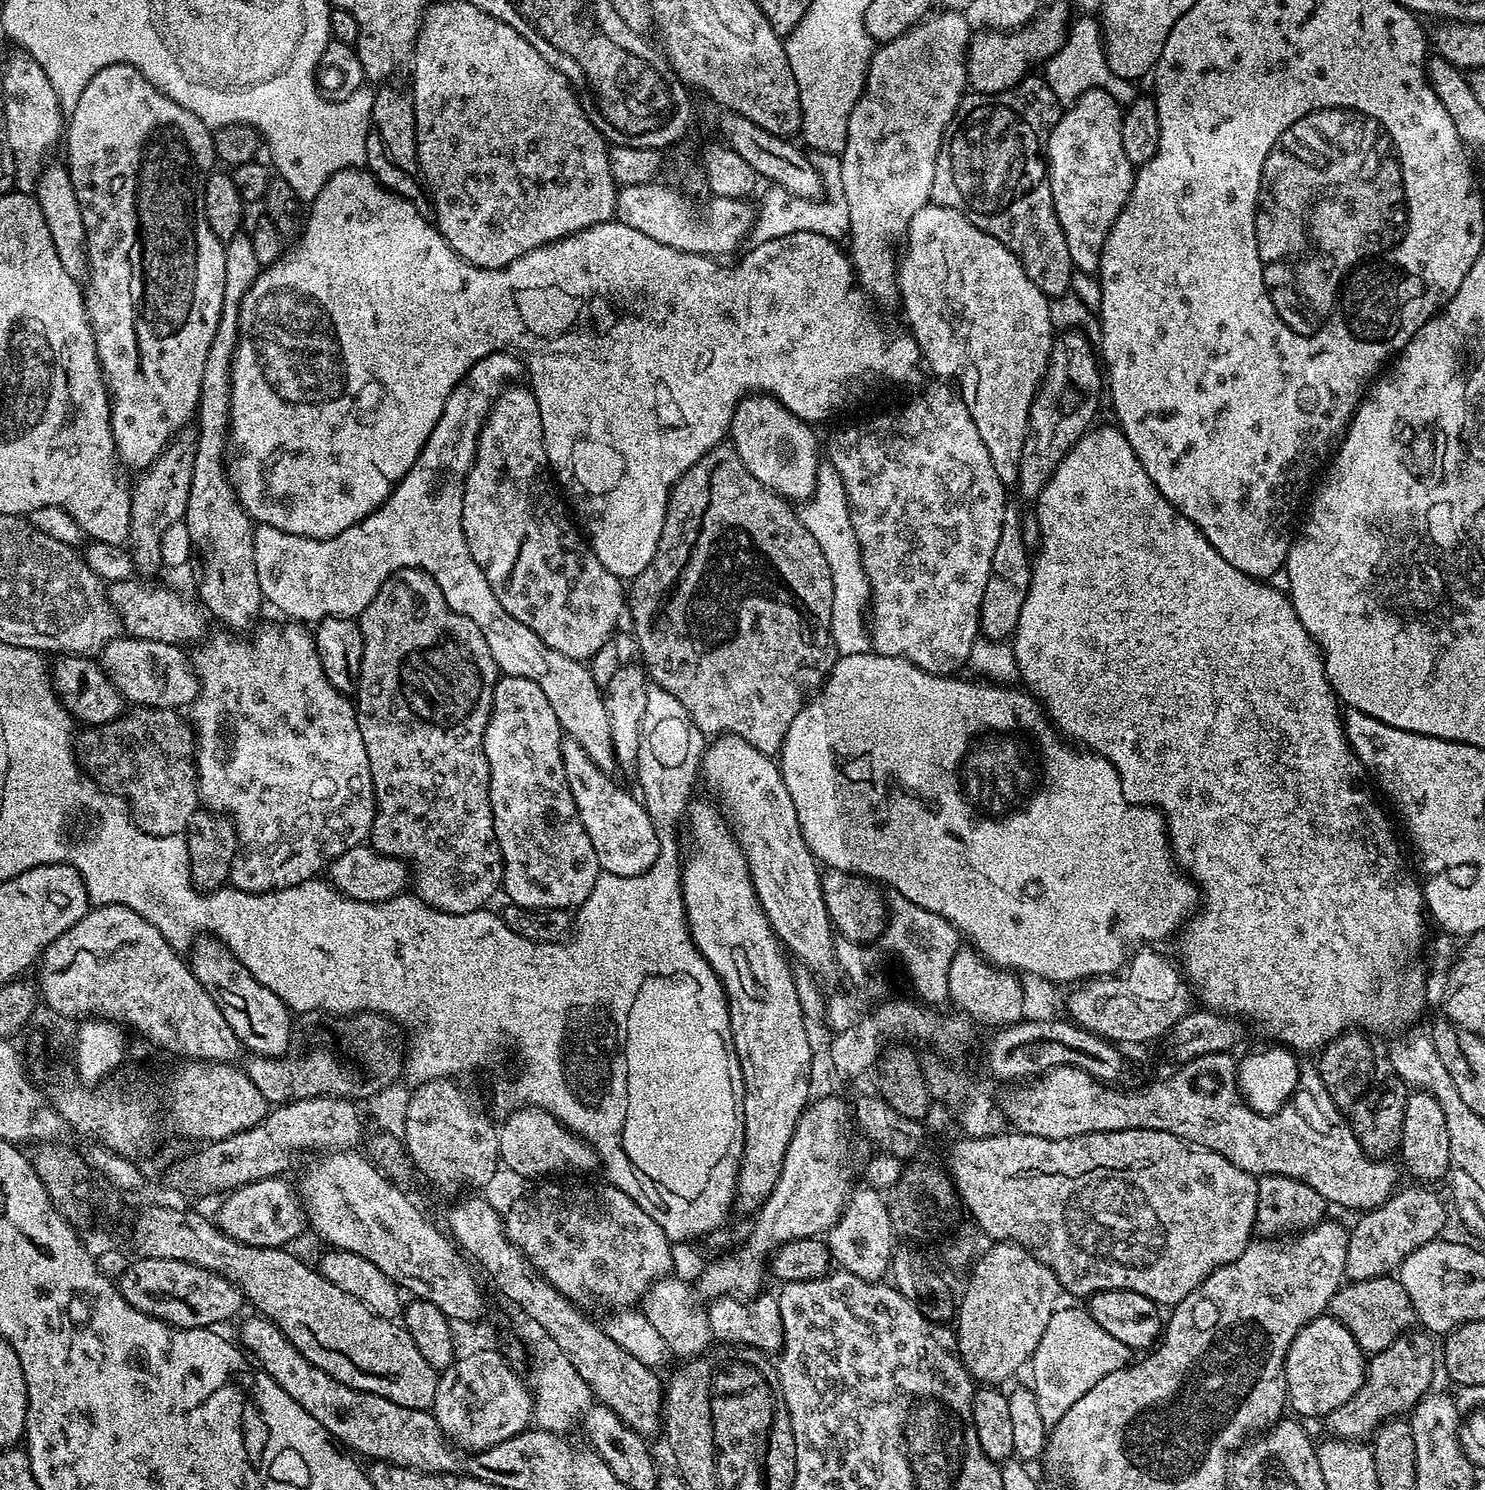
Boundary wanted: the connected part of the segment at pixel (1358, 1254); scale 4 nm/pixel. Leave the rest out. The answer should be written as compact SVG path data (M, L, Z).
M1432 1186L1412 1187L1416 1188L1401 1187L1382 1206L1367 1209L1363 1214L1357 1215L1360 1217L1357 1218L1356 1225L1351 1225L1348 1233L1348 1245L1346 1246L1346 1270L1344 1274L1349 1281L1369 1280L1379 1276L1393 1275L1399 1269L1400 1263L1410 1254L1414 1254L1414 1250L1418 1250L1418 1246L1426 1246L1426 1242L1437 1239L1443 1233L1440 1231L1443 1230L1444 1223L1448 1220L1448 1212L1450 1216L1450 1208L1445 1197L1443 1200L1432 1189L1435 1188Z

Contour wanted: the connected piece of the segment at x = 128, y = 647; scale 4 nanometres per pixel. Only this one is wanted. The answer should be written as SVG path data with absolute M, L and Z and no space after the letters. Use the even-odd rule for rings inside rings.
M135 638L111 640L102 653L102 667L125 701L146 708L175 708L191 705L200 693L200 677L193 661L179 644Z

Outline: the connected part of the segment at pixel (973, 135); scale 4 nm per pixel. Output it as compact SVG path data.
M1029 74L1012 88L1007 88L994 94L973 91L971 94L965 95L954 114L954 118L949 122L944 131L942 146L936 159L936 165L934 166L934 188L932 189L931 199L931 203L941 204L950 210L958 210L967 220L974 222L974 226L978 226L986 234L990 234L998 242L1002 242L1002 246L1009 248L1018 258L1018 262L1026 270L1026 278L1030 278L1030 282L1034 282L1034 286L1038 286L1038 290L1042 290L1045 296L1049 298L1064 296L1071 289L1071 280L1074 273L1072 259L1070 258L1070 249L1066 246L1066 234L1062 234L1062 226L1058 222L1058 214L1054 210L1054 198L1050 190L1048 166L1046 163L1048 139L1054 130L1054 126L1060 121L1061 111L1062 101L1054 94L1054 90L1050 90L1047 79L1043 75L1035 76L1035 74Z

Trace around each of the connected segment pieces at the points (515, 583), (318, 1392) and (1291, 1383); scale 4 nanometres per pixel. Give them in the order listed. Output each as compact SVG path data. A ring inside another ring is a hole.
M520 386L505 387L500 397L492 402L492 411L484 419L484 427L476 438L476 457L468 471L462 494L462 530L466 538L466 546L474 562L478 562L478 566L486 574L486 582L490 582L490 590L494 590L498 602L502 602L506 614L518 618L522 626L530 626L530 630L534 630L534 634L538 634L538 638L542 638L542 642L550 646L550 650L558 650L558 654L566 654L566 658L588 662L598 654L598 650L602 650L602 646L606 646L613 639L612 631L615 630L620 615L624 616L626 612L626 588L617 576L610 574L610 570L602 566L602 562L598 562L598 558L592 553L591 543L585 539L577 525L577 529L572 525L573 517L571 515L568 517L564 513L564 504L560 501L561 493L554 483L554 477L548 466L548 455L542 434L542 414L538 410L536 395L532 393L531 387L516 387Z
M252 1314L240 1328L240 1340L266 1375L276 1380L278 1386L282 1386L282 1390L286 1390L286 1394L290 1394L290 1398L294 1398L294 1402L298 1402L298 1406L311 1414L345 1449L353 1448L348 1450L369 1456L372 1462L397 1464L419 1472L456 1474L461 1471L461 1453L450 1443L431 1411L398 1406L398 1402L390 1402L390 1398L338 1382L310 1363L265 1316Z
M1325 1314L1312 1320L1294 1338L1286 1354L1286 1386L1288 1404L1297 1417L1327 1418L1350 1398L1358 1394L1366 1379L1366 1353L1354 1342L1354 1334L1332 1315Z

